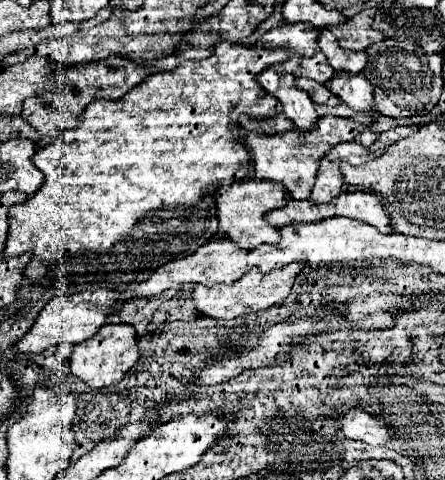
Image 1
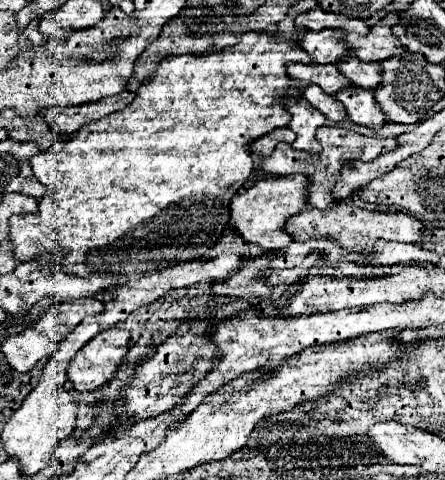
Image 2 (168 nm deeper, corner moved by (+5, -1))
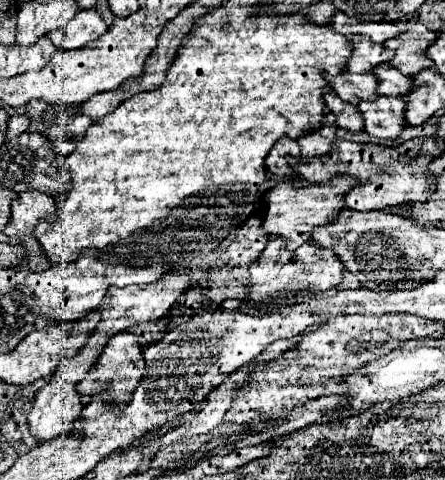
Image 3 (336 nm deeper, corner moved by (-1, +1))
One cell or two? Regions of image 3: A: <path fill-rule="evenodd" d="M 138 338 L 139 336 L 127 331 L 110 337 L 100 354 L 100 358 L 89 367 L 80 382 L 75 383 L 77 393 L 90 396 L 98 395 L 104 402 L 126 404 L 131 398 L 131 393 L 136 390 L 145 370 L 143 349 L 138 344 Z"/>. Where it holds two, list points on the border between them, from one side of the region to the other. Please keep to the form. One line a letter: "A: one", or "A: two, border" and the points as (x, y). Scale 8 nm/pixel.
A: one

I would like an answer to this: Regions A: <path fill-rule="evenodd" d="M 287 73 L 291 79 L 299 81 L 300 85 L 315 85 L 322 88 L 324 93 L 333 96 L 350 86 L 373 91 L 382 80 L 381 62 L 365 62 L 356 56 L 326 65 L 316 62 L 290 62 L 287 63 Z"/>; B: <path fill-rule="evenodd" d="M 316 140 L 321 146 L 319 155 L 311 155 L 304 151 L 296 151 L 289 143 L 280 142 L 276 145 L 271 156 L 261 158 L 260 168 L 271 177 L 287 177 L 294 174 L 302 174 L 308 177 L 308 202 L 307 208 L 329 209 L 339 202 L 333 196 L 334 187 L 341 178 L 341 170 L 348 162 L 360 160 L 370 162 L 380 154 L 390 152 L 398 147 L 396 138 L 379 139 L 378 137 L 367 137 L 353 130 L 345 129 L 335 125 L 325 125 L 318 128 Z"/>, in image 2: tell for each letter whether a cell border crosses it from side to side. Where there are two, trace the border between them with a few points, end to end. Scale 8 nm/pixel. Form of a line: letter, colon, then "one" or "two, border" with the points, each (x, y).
A: two, border (335, 64), (339, 71), (353, 85)
B: one

